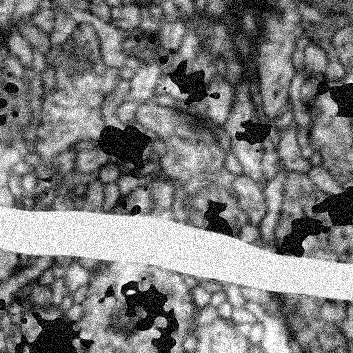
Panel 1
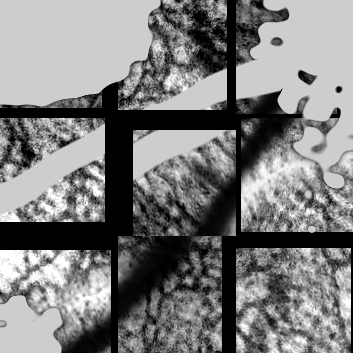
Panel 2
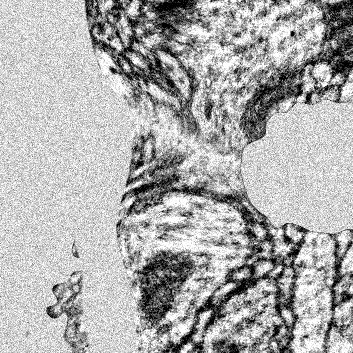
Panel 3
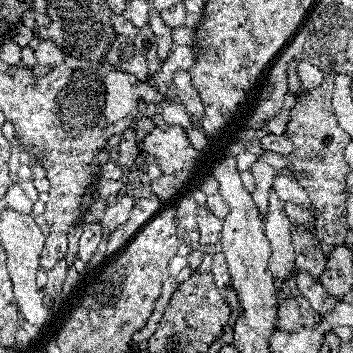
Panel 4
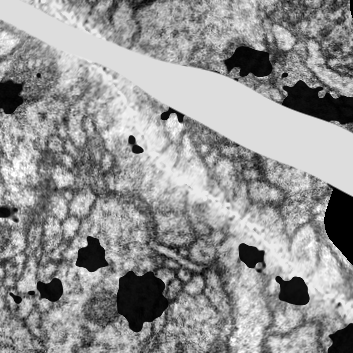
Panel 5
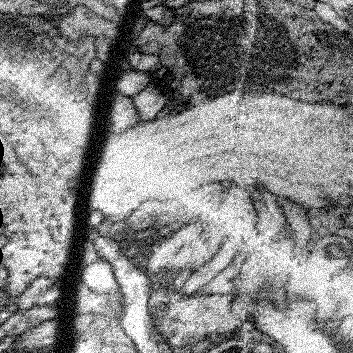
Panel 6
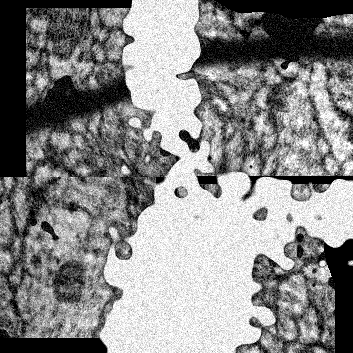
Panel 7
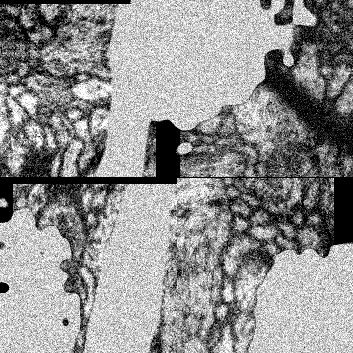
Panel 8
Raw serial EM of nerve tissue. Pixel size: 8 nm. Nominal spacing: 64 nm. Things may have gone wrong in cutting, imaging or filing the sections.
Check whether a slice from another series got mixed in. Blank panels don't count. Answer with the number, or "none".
6

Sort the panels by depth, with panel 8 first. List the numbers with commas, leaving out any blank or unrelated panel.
8, 1, 2, 7, 5, 4, 3

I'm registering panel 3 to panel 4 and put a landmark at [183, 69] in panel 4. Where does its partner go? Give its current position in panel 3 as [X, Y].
[158, 38]

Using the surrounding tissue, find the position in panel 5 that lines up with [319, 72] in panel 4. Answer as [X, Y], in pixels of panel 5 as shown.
[293, 37]

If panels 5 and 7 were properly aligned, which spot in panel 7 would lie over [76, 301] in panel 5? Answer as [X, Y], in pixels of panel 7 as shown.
[52, 272]

